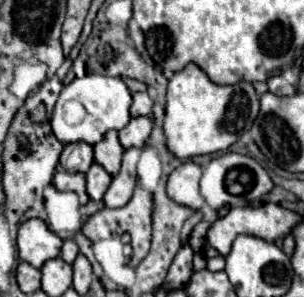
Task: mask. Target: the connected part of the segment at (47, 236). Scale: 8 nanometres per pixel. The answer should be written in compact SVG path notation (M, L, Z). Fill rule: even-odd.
M40 218L26 220L18 228L18 256L34 268L42 268L46 260L58 258L60 248L62 240Z

